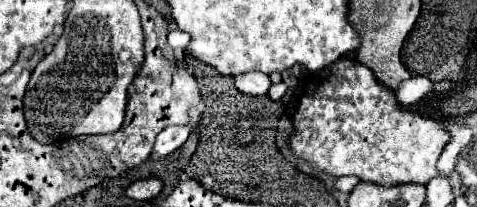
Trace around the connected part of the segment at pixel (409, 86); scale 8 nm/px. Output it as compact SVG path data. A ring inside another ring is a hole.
M422 75L402 81L400 87L394 91L396 99L404 107L410 107L410 105L418 103L422 97L426 97L430 93L432 93L432 81L428 77L422 77Z

